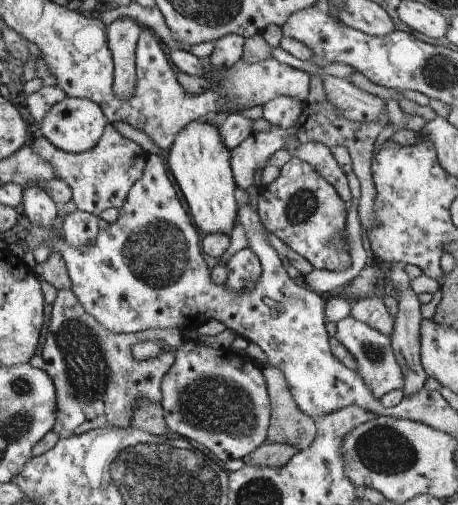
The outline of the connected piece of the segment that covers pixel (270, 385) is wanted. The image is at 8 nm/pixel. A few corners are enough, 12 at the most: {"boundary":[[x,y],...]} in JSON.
{"boundary":[[260,365],[271,397],[266,442],[299,451],[318,438],[318,421],[296,404],[282,369]]}

